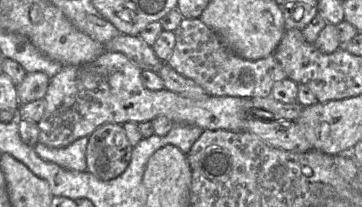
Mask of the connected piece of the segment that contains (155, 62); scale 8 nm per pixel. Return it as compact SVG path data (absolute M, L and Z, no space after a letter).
M119 34L104 46L106 50L124 54L141 70L159 73L164 64L139 36Z

